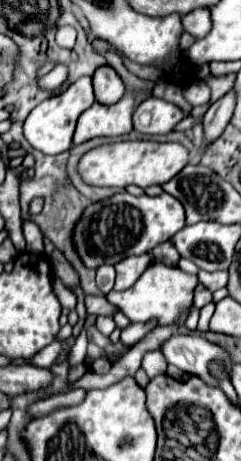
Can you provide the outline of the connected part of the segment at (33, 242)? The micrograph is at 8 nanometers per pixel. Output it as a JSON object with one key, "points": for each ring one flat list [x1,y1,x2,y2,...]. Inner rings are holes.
{"points":[[31,220,23,222,23,234,27,240,27,250,29,252,43,252,43,236,39,226,35,226]]}

